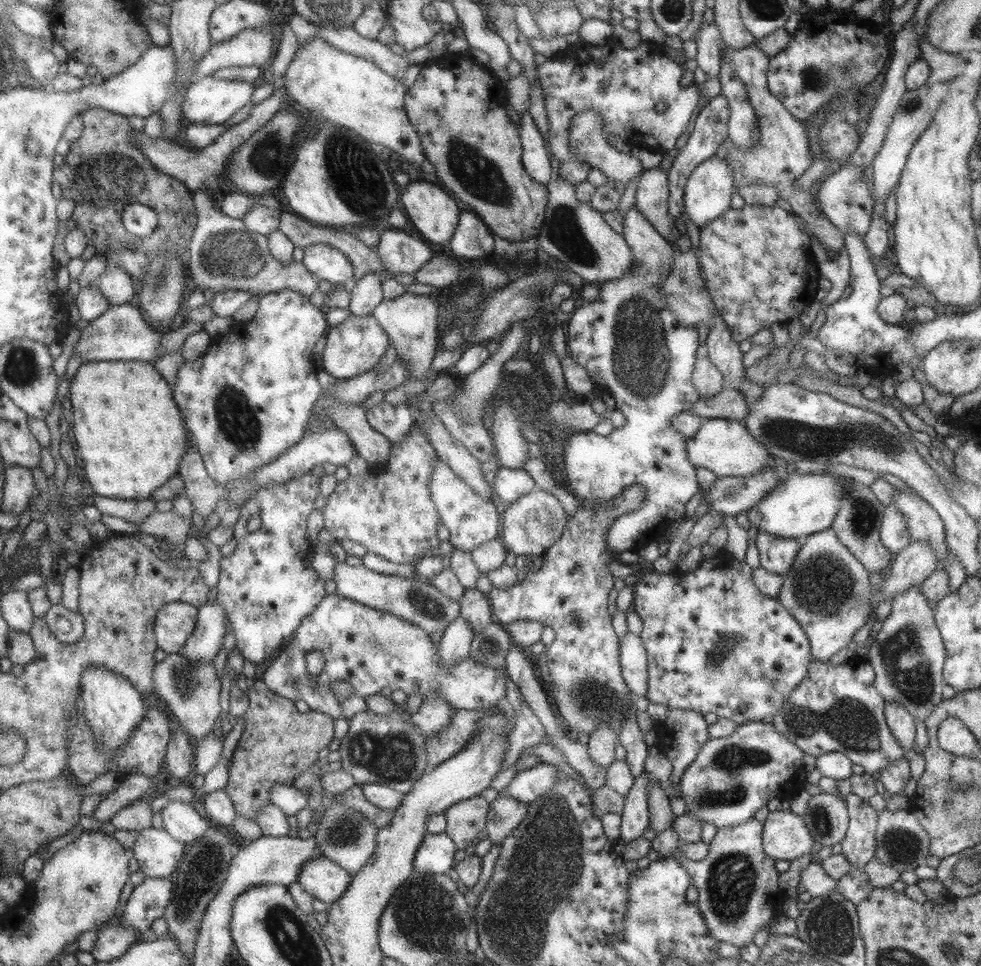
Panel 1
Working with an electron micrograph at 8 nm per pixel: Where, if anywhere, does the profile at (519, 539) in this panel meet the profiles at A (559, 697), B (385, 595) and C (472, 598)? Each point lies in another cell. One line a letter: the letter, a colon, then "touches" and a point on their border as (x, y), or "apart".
A: touches (557, 539)
B: apart
C: apart

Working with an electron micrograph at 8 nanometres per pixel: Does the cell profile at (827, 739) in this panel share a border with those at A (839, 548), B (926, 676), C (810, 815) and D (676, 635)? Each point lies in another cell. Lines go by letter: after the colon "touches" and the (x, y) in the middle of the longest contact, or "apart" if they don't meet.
A: touches (820, 661)
B: touches (873, 679)
C: apart
D: touches (790, 691)

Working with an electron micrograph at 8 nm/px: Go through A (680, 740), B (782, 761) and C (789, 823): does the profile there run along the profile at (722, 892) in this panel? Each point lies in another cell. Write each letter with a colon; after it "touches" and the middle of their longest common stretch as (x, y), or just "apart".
A: apart
B: touches (734, 823)
C: touches (761, 845)

